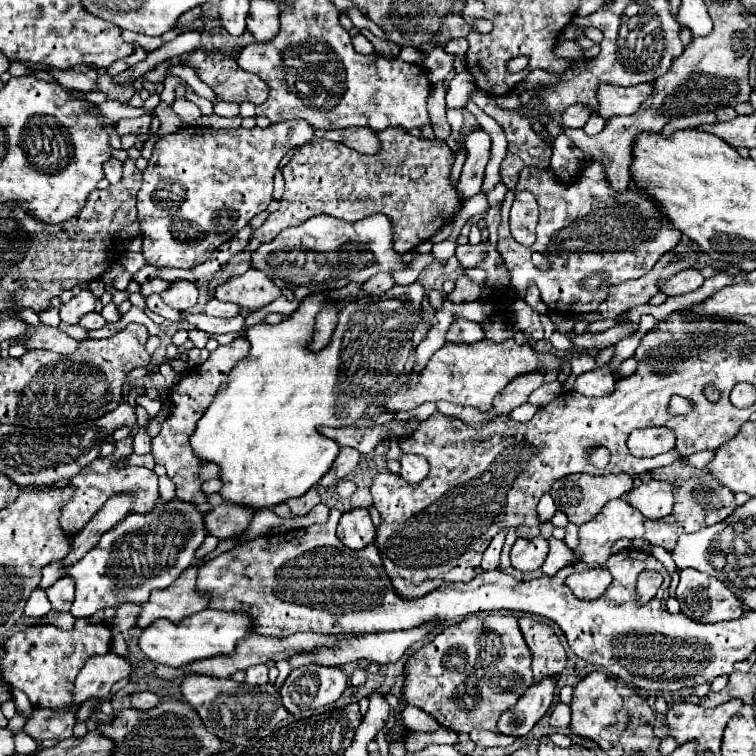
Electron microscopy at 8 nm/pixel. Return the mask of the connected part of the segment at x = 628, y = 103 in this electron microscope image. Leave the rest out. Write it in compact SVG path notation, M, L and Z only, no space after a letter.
M603 83L599 87L599 113L603 119L609 119L613 115L633 115L641 103L649 97L653 91L653 85L635 85L635 87L619 87Z

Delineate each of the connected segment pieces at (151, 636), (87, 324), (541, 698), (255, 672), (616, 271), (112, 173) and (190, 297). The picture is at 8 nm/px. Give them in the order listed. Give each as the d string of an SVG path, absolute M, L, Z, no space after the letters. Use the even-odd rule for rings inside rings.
M203 609L183 619L183 623L177 623L177 625L167 619L157 619L149 627L145 627L143 633L139 635L139 647L155 663L183 667L197 659L207 659L215 655L231 655L235 651L237 641L251 633L251 623L253 619L247 613Z
M91 311L91 313L87 313L87 315L83 315L83 317L79 319L79 325L91 331L91 329L103 329L103 327L107 325L107 321L103 319L103 315L101 315L101 313Z
M545 677L543 681L531 685L525 695L511 707L511 711L503 713L497 723L497 733L511 737L525 737L533 725L547 713L553 701L555 677Z
M255 665L255 667L249 667L247 669L247 683L249 685L263 685L267 683L267 671L269 667L267 665Z
M595 161L587 163L581 175L569 183L559 183L551 171L527 167L519 175L515 191L509 189L501 203L497 243L505 267L511 273L511 289L517 293L517 297L521 297L527 283L535 281L541 291L541 301L567 317L597 311L599 303L607 297L607 287L643 277L661 259L661 255L671 251L681 239L681 233L667 223L655 203L651 203L643 191L637 191L635 185L629 185L625 193L615 193L603 177L601 163ZM515 191L531 191L539 205L537 239L531 247L519 245L509 231L509 209ZM533 253L543 253L549 257L549 273L537 271L537 267L531 263ZM591 273L607 275L607 279L595 291L583 289L585 279Z
M111 157L111 159L107 159L107 161L105 161L103 171L105 171L105 177L107 177L107 181L109 181L111 185L113 185L113 183L119 183L121 173L123 173L123 163Z
M177 281L161 293L161 299L173 309L191 309L197 303L197 287L189 281Z

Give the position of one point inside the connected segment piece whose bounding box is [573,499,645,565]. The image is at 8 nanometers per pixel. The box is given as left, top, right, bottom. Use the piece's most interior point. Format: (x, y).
(618, 519)

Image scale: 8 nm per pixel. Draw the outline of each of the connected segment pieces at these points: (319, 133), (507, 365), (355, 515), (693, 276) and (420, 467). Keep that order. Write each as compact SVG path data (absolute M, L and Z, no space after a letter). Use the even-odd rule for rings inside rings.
M347 127L347 129L335 129L335 131L325 131L325 129L317 129L315 137L323 137L329 141L339 141L359 153L371 155L375 151L379 151L381 143L377 139L377 133L367 129L367 127Z
M481 339L477 343L445 343L419 371L417 385L399 385L397 391L383 401L383 409L389 413L411 411L425 401L445 399L457 405L471 405L479 411L489 411L493 397L517 375L533 371L539 365L543 365L545 369L555 369L563 361L571 361L571 357L573 355L559 359L553 353L537 353L531 345L517 345L513 339L507 339L503 343L491 343L487 339Z
M351 509L343 513L339 527L337 527L337 537L341 539L343 545L351 549L361 549L369 543L375 541L375 525L371 523L369 511L367 509Z
M687 269L687 271L681 271L679 275L673 275L665 281L659 281L659 291L663 291L669 297L671 295L685 295L685 293L701 287L703 281L705 281L705 277L701 275L701 271Z
M403 453L401 459L399 459L399 463L401 463L399 475L401 475L405 481L409 481L409 483L419 483L419 481L423 481L423 479L427 477L427 473L429 473L429 463L427 463L427 459L423 459L421 455Z

